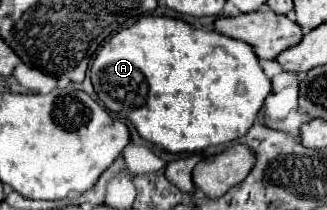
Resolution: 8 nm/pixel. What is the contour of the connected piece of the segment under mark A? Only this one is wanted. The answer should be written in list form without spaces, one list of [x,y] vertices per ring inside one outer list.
[[[142,16],[134,26],[110,36],[96,54],[90,70],[94,90],[106,110],[116,118],[130,120],[146,142],[172,154],[192,154],[242,138],[254,124],[272,88],[270,78],[262,72],[256,54],[246,42],[192,30],[182,20],[162,16]]]

